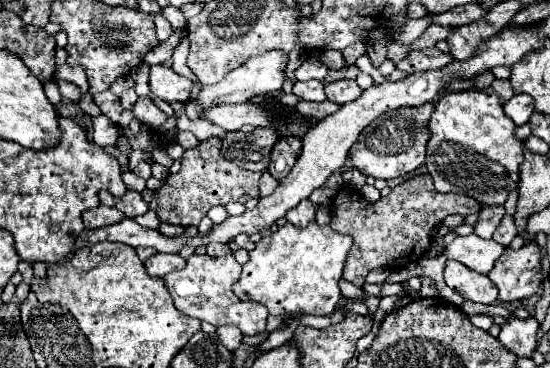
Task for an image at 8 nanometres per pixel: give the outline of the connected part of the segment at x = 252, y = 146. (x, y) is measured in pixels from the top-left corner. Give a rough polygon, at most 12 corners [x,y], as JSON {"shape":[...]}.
{"shape":[[227,132],[223,156],[245,170],[269,166],[277,132]]}

